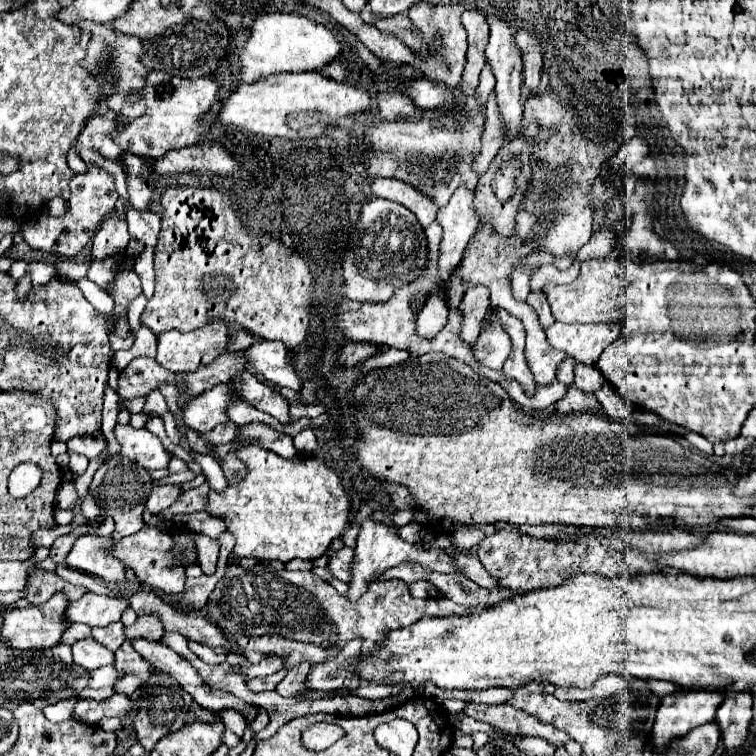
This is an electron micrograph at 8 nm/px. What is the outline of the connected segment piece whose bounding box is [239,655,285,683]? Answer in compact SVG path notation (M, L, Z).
M265 655L265 659L261 659L257 665L249 665L249 667L241 667L239 675L243 677L245 683L249 683L255 677L267 677L277 673L279 669L283 669L285 665L285 657L279 655Z

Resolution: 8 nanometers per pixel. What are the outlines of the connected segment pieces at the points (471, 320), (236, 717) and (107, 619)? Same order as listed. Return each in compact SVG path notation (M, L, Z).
M481 285L469 289L459 303L459 311L463 315L461 339L469 345L475 343L475 335L479 335L481 331L483 311L487 311L487 303L489 303L489 289Z
M223 711L221 715L223 715L225 727L227 727L229 731L237 733L239 737L243 737L243 731L247 729L247 719L245 719L241 713L237 713L237 711Z
M85 593L79 601L71 601L63 613L67 623L85 623L89 627L107 627L121 619L121 613L129 607L127 597L111 599L95 593Z

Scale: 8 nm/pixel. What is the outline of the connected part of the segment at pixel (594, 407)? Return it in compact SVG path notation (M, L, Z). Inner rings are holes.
M569 385L563 399L557 401L557 411L565 415L567 413L597 413L599 401L595 399L593 393L583 393L575 385Z

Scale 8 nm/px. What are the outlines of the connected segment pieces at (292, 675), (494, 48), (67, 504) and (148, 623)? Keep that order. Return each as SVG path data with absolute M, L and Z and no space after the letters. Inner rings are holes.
M299 663L297 667L289 669L285 679L277 685L277 693L283 697L295 697L295 695L303 695L307 689L303 687L303 677L301 673L309 673L309 665L311 663Z
M489 15L487 23L491 27L491 35L489 35L489 45L485 49L485 57L487 57L487 61L493 69L495 79L497 79L495 93L497 93L499 113L503 117L505 127L509 129L507 137L509 137L509 141L513 141L517 137L517 129L521 127L521 121L523 121L523 99L521 99L521 69L523 69L523 63L521 63L519 47L515 45L513 29L509 27L509 23L505 23L503 19L499 19L495 15Z
M72 481L62 482L55 495L56 507L63 510L69 510L74 507L77 500L78 493L75 488L75 483Z
M145 615L139 617L133 625L125 627L125 637L129 641L133 639L149 639L149 641L159 641L163 635L163 625L159 623L159 619L155 619L155 615Z

